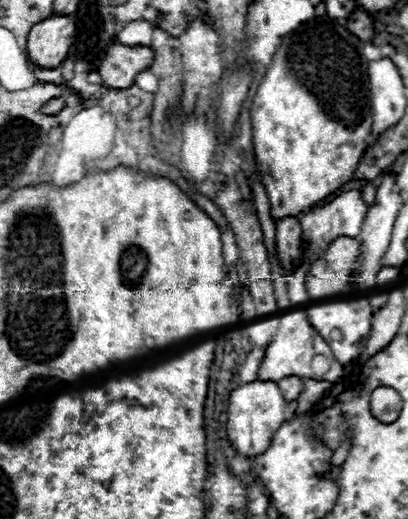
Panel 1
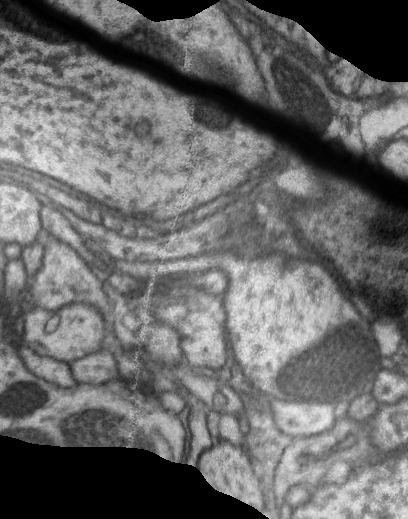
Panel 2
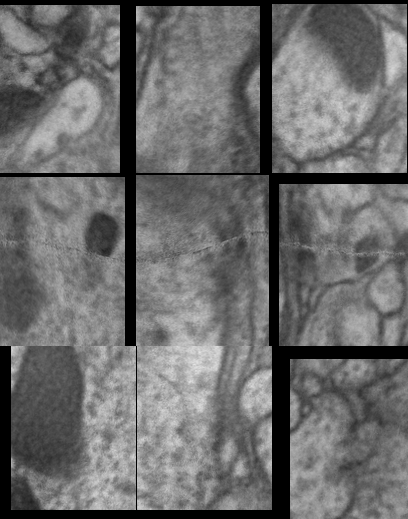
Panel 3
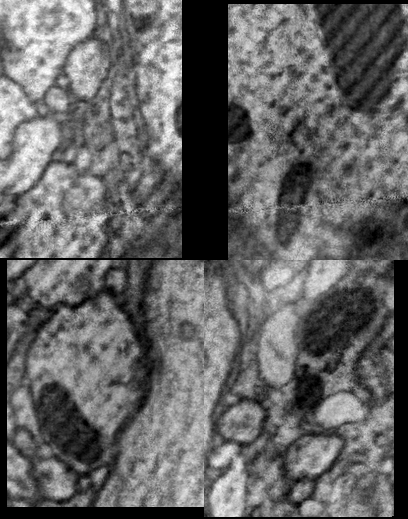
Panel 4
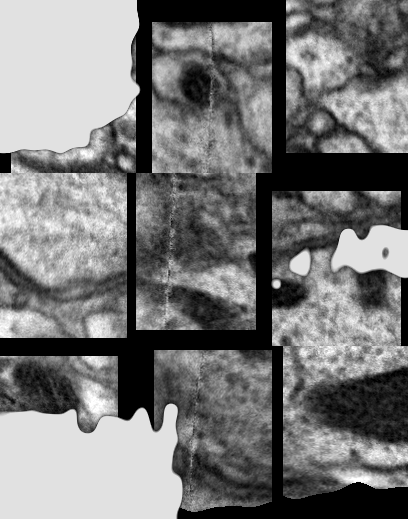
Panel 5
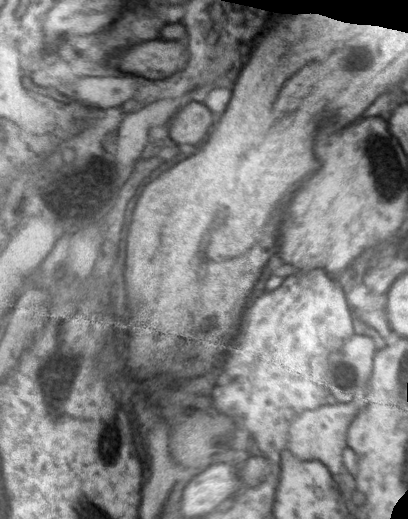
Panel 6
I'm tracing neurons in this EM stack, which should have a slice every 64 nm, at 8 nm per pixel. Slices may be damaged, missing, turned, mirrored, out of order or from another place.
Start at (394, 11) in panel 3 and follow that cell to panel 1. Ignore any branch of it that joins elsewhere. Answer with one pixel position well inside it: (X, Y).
(360, 24)

